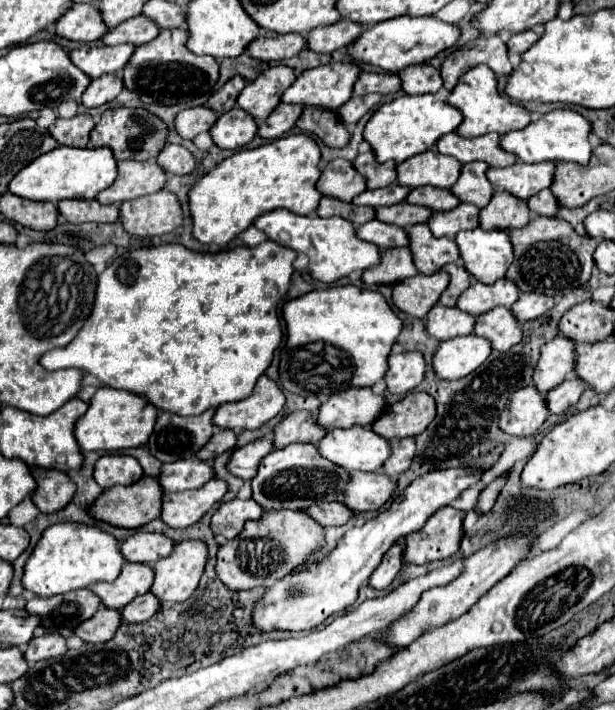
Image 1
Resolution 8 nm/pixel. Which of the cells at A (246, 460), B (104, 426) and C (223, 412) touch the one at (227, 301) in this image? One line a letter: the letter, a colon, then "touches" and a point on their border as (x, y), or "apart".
A: apart
B: touches (132, 394)
C: touches (244, 397)

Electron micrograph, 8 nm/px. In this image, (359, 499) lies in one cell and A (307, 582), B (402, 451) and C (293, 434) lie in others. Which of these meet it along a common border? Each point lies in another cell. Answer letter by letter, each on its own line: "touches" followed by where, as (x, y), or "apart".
A: touches (389, 502)
B: touches (389, 476)
C: apart

